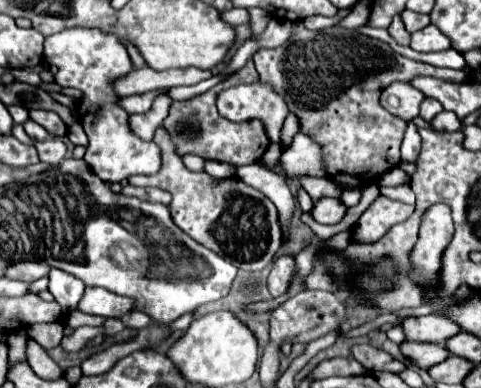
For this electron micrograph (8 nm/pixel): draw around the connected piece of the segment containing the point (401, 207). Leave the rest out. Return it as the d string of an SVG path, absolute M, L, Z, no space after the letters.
M378 196L354 226L354 242L376 242L394 224L408 220L412 214L414 206Z

